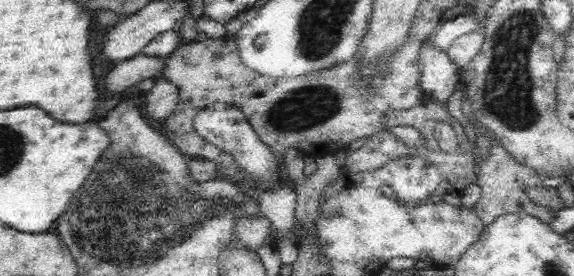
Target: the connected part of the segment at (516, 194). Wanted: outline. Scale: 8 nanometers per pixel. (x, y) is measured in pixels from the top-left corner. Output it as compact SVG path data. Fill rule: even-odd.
M497 139L492 141L490 155L491 157L487 161L479 162L476 165L477 176L479 176L478 185L483 194L474 210L484 226L490 225L500 215L512 213L531 214L539 221L551 224L554 221L555 212L549 208L541 208L538 204L533 204L525 192L535 186L539 189L546 188L538 173L535 174L529 167L520 165L505 148L500 146Z

